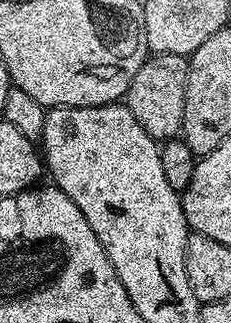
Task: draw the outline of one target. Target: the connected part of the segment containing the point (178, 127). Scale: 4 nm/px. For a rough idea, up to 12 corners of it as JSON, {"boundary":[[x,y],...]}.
{"boundary":[[156,54],[124,105],[155,140],[181,135],[189,61]]}

